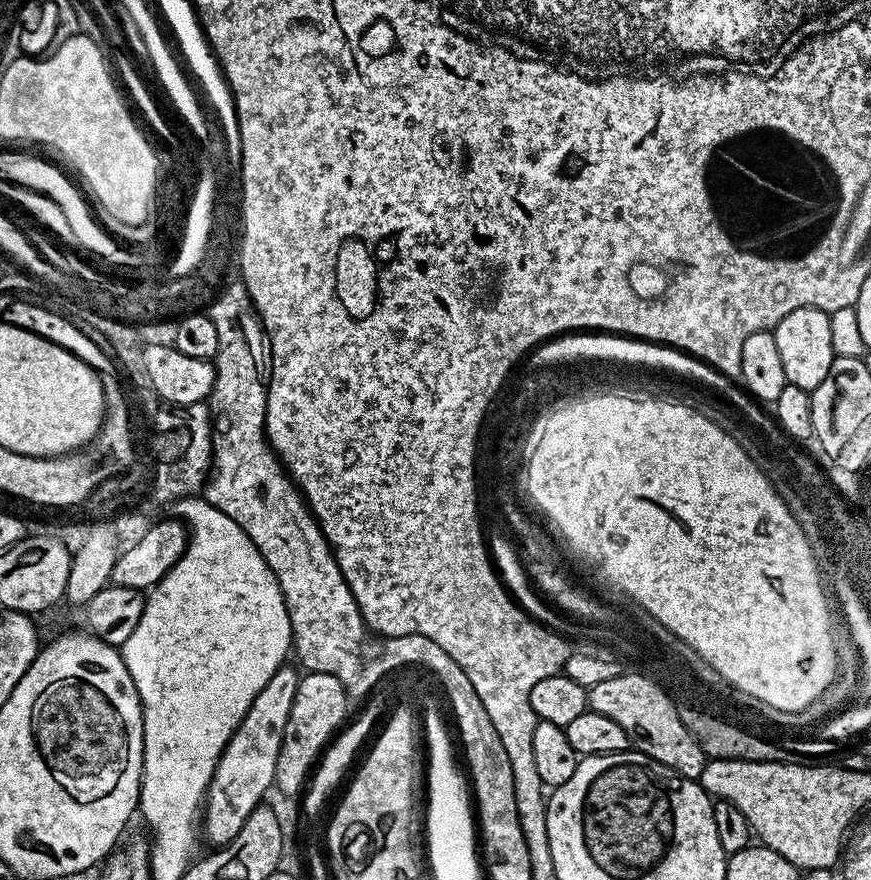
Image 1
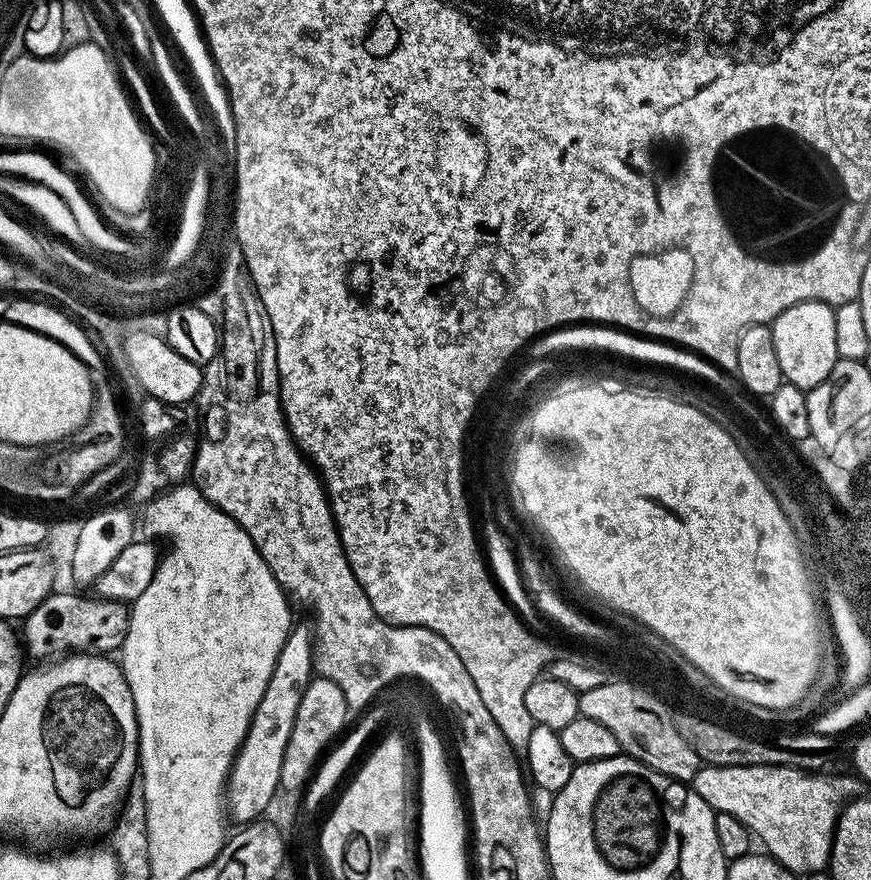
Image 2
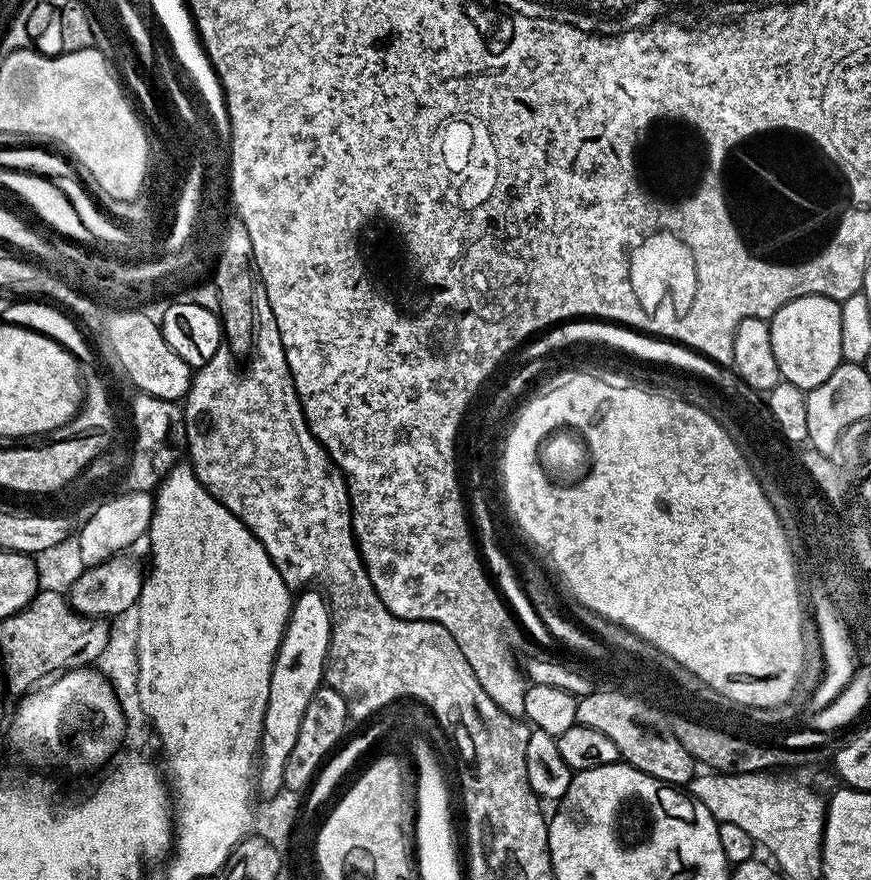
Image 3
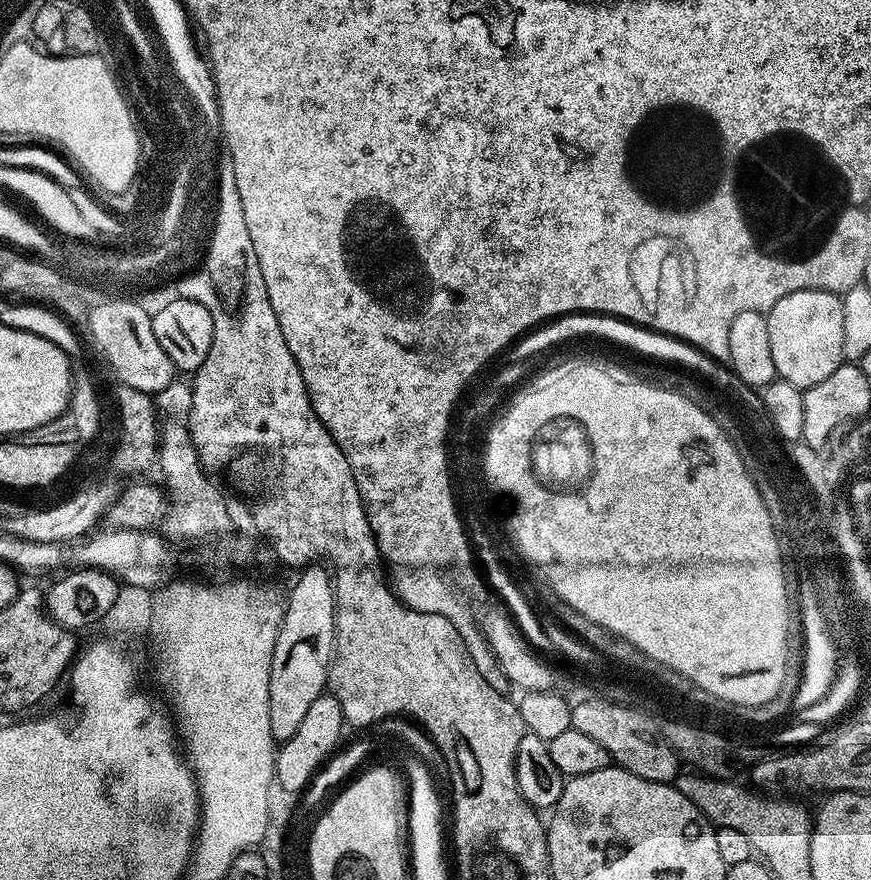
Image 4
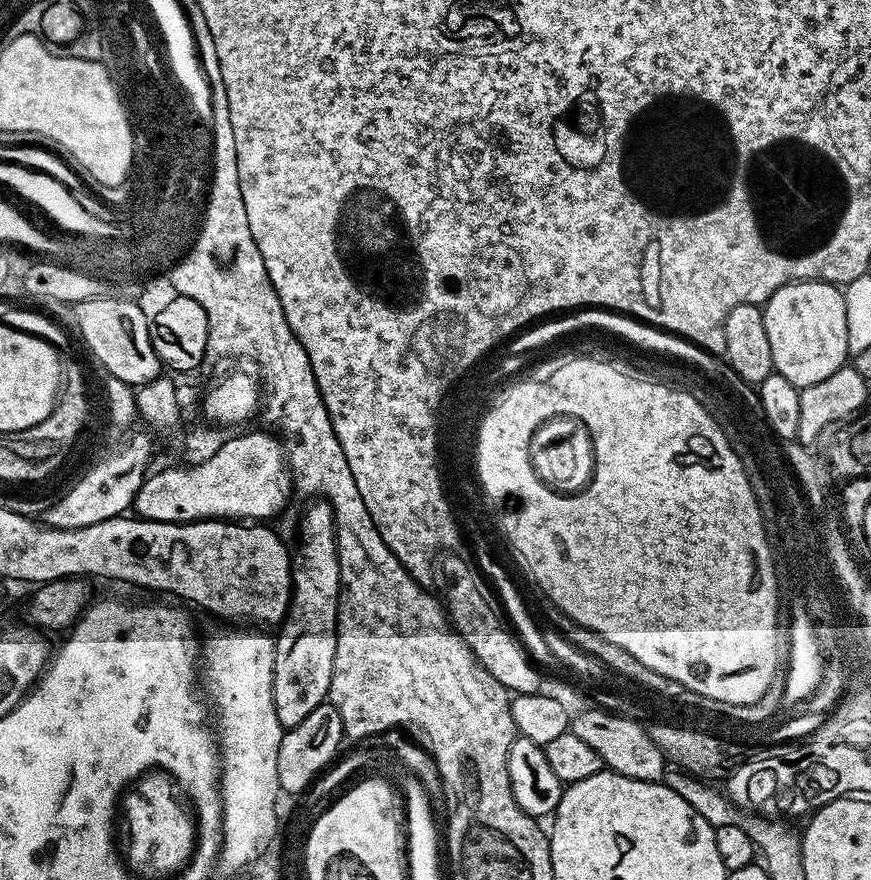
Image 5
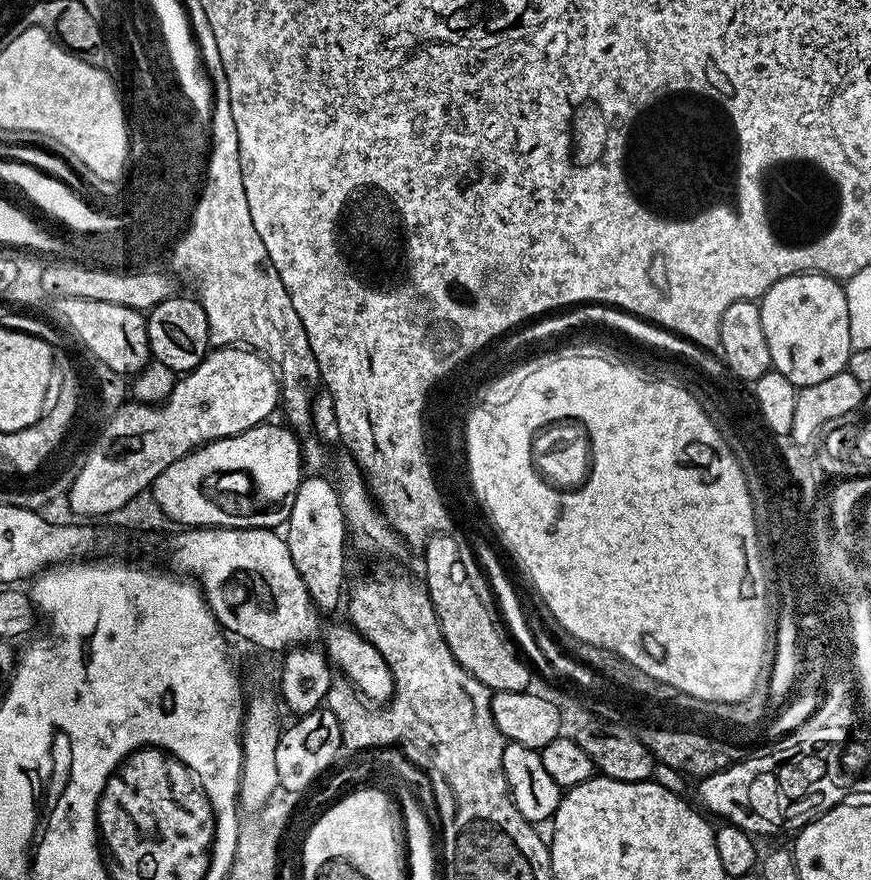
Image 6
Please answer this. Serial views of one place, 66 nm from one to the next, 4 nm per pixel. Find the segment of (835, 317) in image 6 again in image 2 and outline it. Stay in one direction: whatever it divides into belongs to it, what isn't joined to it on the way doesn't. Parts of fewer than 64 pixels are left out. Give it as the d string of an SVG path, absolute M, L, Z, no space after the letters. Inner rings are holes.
M798 302L798 306L790 306L790 310L782 310L770 327L774 334L774 350L778 353L778 366L782 366L782 374L787 383L805 390L818 386L834 370L838 359L838 337L834 331L836 309L826 302Z

